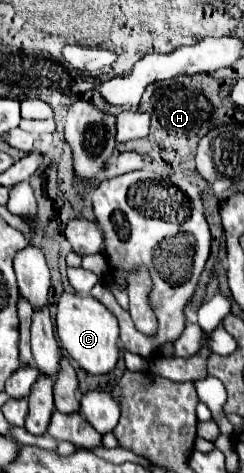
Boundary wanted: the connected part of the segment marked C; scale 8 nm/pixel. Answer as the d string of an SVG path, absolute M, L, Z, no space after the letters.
M63 292L57 304L57 336L61 348L87 372L87 374L107 374L117 366L119 360L119 326L115 316L93 296Z

